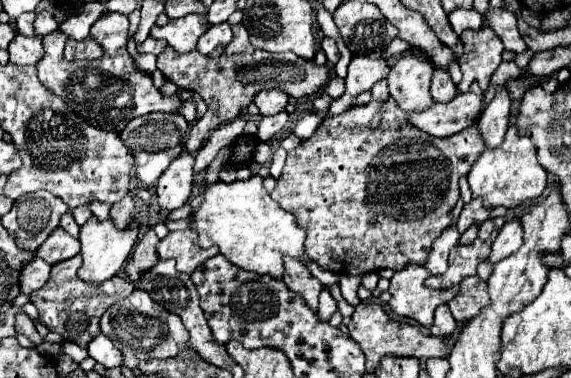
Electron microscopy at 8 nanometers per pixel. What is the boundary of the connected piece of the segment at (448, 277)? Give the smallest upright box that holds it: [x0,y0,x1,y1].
[425,230,499,288]

